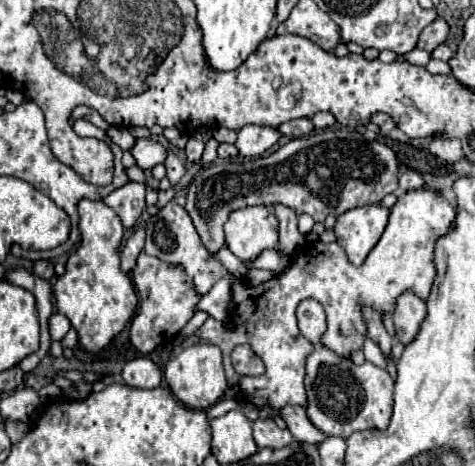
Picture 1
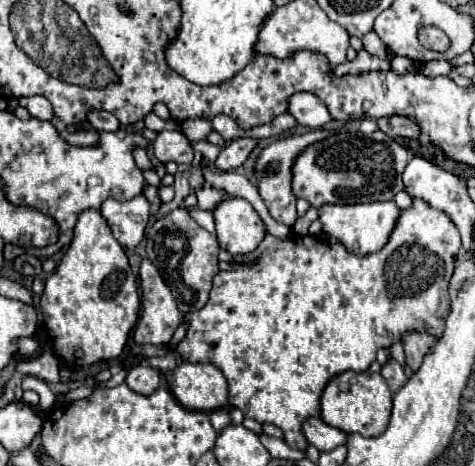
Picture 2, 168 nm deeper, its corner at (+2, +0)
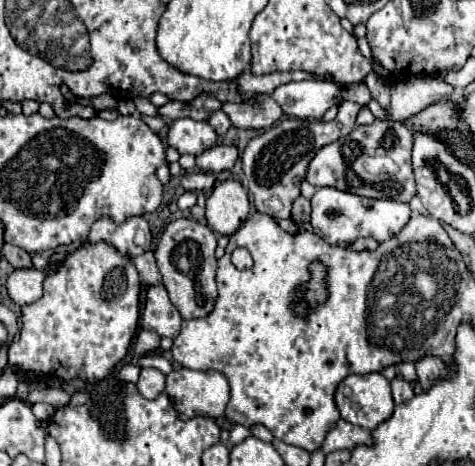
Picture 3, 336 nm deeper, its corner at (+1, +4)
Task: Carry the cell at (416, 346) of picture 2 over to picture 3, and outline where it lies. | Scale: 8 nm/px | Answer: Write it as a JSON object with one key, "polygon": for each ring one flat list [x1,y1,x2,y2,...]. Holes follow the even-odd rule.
{"polygon":[[423,356,421,360,417,360,415,370,417,370,417,380,423,386,423,390,427,390,435,378,447,376,443,360,437,356]]}

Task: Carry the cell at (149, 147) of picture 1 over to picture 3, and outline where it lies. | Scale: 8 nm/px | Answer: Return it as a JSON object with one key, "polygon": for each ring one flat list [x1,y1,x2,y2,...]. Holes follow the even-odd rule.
{"polygon":[[191,118,173,120,167,132,167,144,175,148,179,154,197,156,203,150,215,146,217,134,209,126,209,122,197,122]]}

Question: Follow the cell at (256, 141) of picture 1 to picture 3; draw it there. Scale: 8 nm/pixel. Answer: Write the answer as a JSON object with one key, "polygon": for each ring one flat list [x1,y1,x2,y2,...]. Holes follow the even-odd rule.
{"polygon":[[219,144,219,146,213,146,213,148,205,150,203,154,199,154,199,156,197,156,197,166,199,166,203,172,219,174,219,172,223,172,223,170,231,170,237,158,239,158,239,152,237,152,235,146]]}

